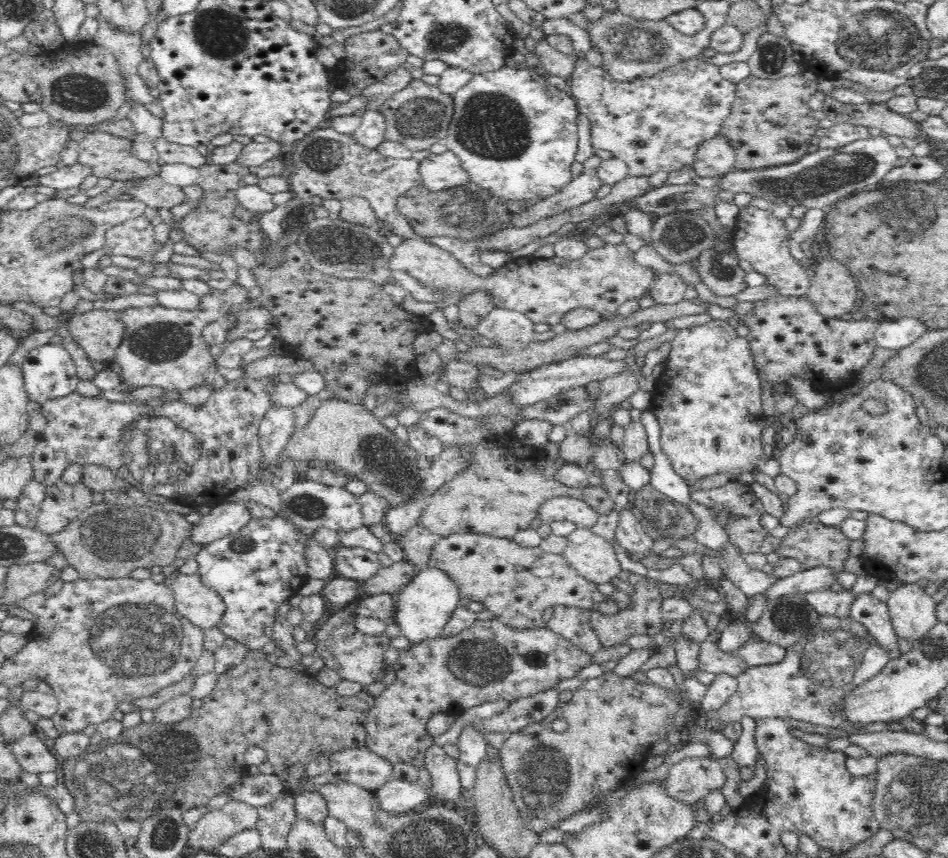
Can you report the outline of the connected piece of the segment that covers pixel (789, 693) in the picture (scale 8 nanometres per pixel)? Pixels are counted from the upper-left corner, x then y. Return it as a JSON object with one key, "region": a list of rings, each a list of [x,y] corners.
{"region":[[[871,636],[866,642],[868,642],[868,648],[864,652],[862,664],[857,668],[852,682],[848,682],[846,686],[824,686],[820,682],[812,682],[806,674],[796,672],[796,645],[790,645],[787,649],[787,658],[783,662],[754,666],[735,677],[738,682],[736,692],[718,711],[717,722],[710,723],[708,728],[721,732],[733,722],[741,723],[742,718],[748,716],[755,721],[762,720],[762,718],[781,718],[784,721],[793,719],[812,725],[852,731],[854,729],[852,724],[846,722],[840,715],[833,714],[833,704],[840,702],[846,692],[852,690],[853,687],[860,686],[868,678],[880,673],[880,670],[889,662],[888,655],[882,651],[881,646],[878,646]]]}

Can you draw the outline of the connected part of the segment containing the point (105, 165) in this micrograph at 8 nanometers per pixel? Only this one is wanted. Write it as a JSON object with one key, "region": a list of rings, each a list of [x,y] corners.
{"region":[[[92,132],[79,142],[77,162],[92,167],[98,178],[132,181],[132,178],[153,178],[160,174],[158,162],[138,160],[131,151],[131,139],[122,139],[107,132]]]}

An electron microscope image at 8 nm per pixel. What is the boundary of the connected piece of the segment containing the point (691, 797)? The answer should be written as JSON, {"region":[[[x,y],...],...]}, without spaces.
{"region":[[[686,757],[668,769],[663,780],[664,795],[684,804],[701,803],[715,791],[722,791],[726,773],[719,759]]]}

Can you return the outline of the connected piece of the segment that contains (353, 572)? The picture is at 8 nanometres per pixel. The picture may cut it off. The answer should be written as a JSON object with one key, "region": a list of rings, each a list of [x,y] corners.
{"region":[[[339,546],[332,554],[334,560],[334,576],[364,581],[374,576],[382,566],[378,553],[363,548],[346,548]]]}

